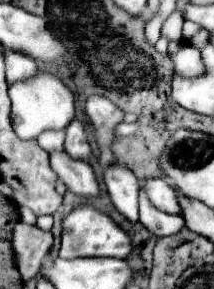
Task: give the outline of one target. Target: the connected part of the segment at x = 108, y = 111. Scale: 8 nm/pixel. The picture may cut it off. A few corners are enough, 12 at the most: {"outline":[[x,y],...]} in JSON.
{"outline":[[91,95],[85,111],[97,133],[103,167],[125,113],[109,99]]}

